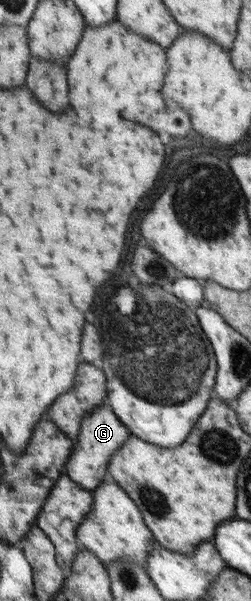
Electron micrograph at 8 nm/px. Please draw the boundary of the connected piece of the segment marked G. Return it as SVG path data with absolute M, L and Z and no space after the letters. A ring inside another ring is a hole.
M101 404L98 408L93 408L87 417L83 416L83 433L79 433L74 440L73 451L66 461L66 473L75 482L78 482L83 489L93 491L109 478L109 461L119 448L125 445L130 435L123 421L107 404Z

